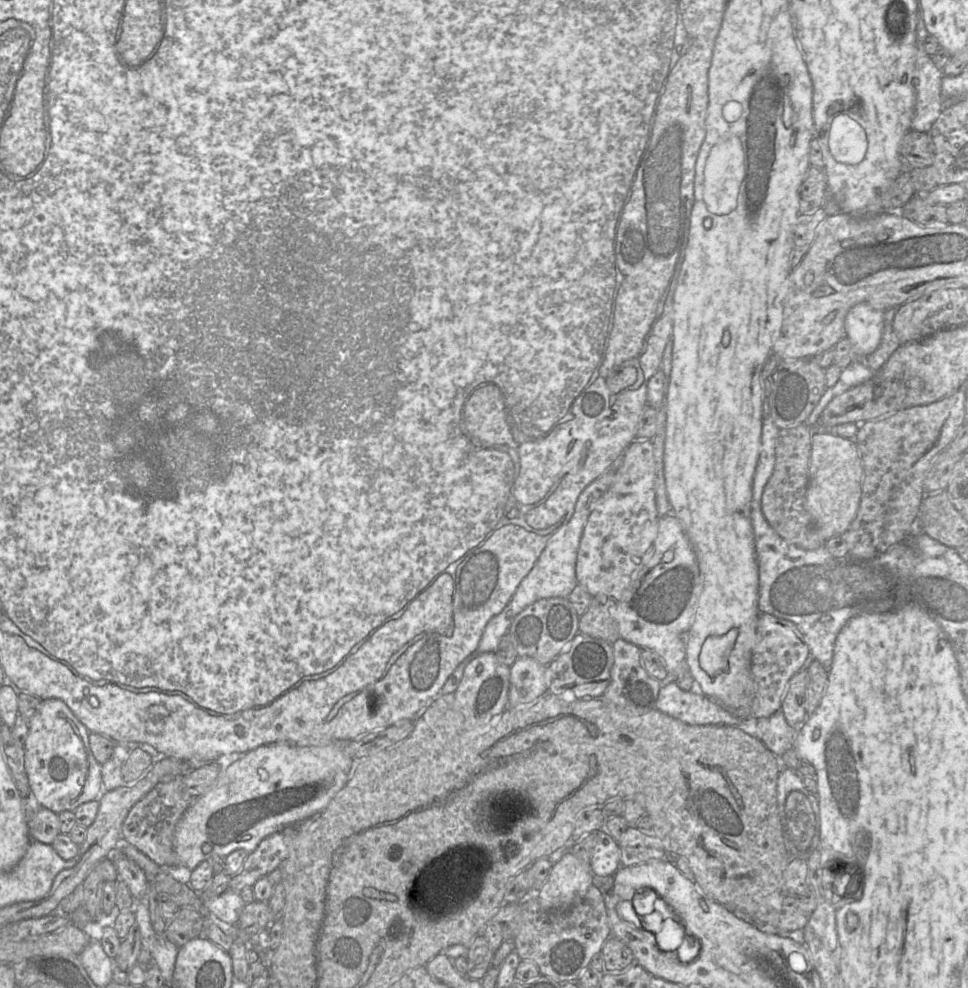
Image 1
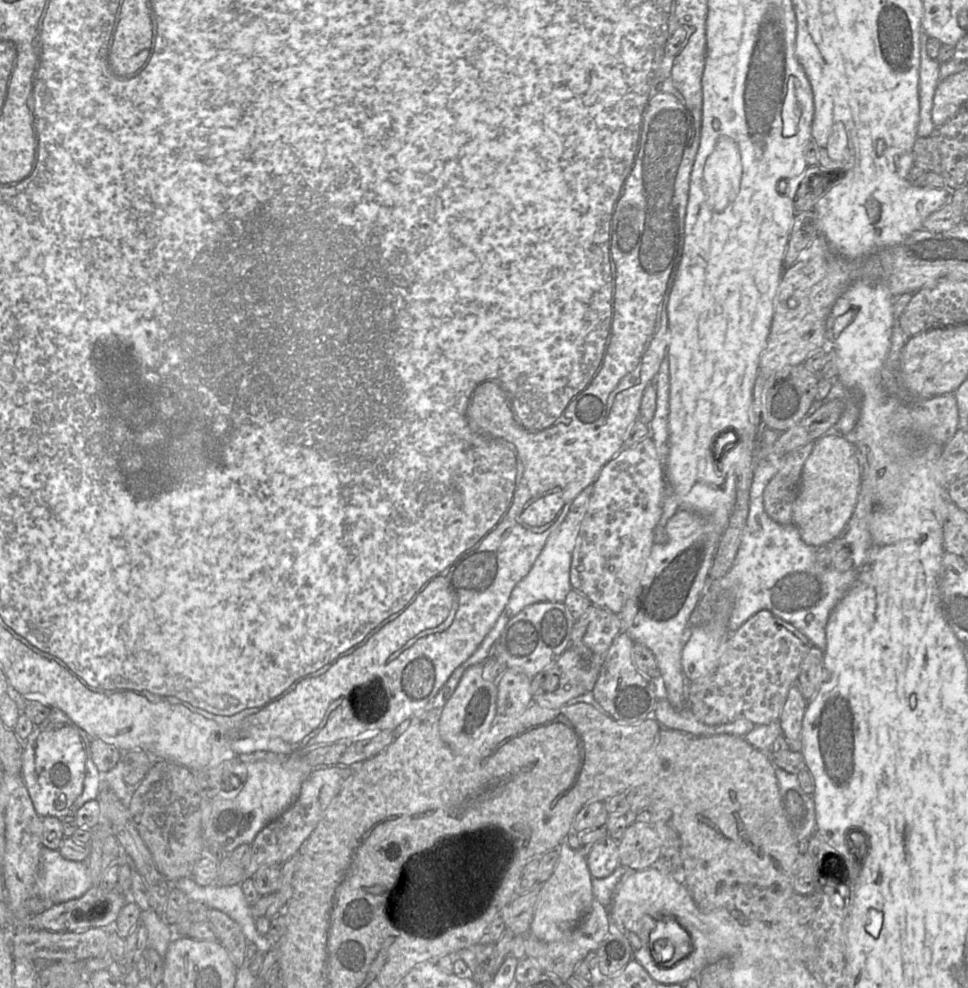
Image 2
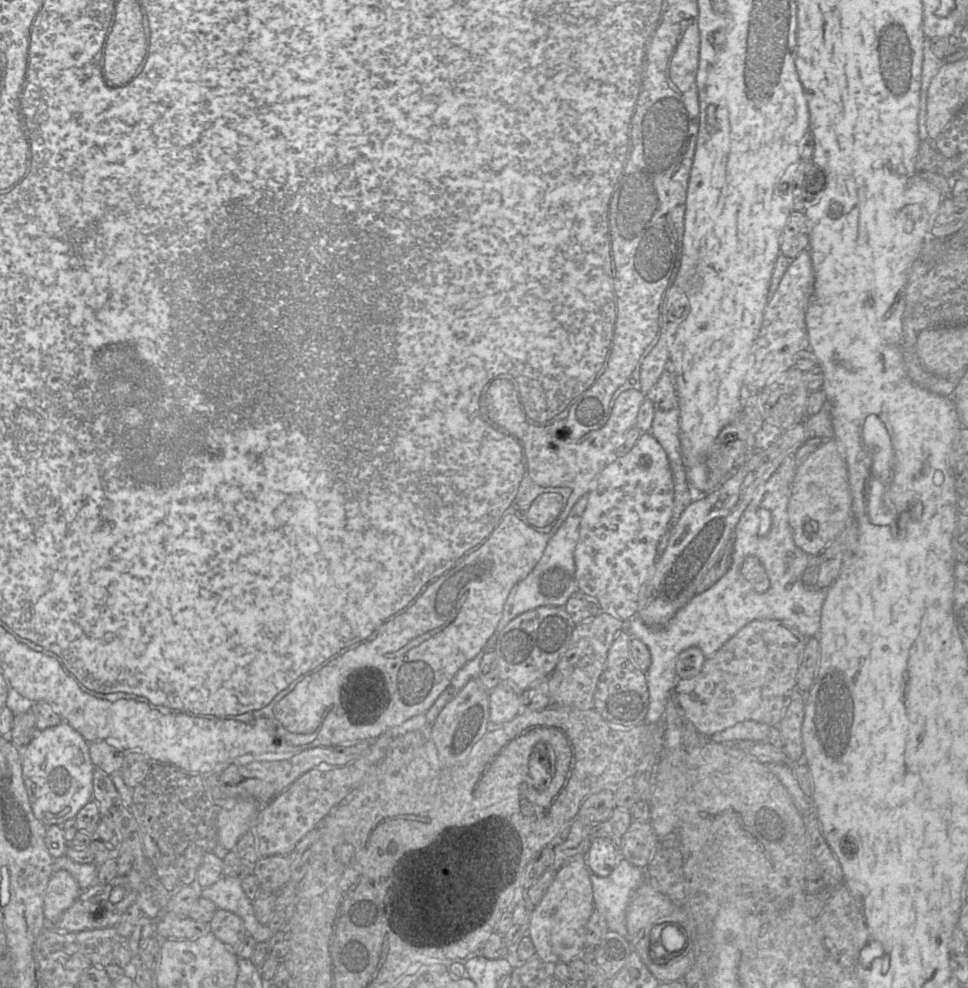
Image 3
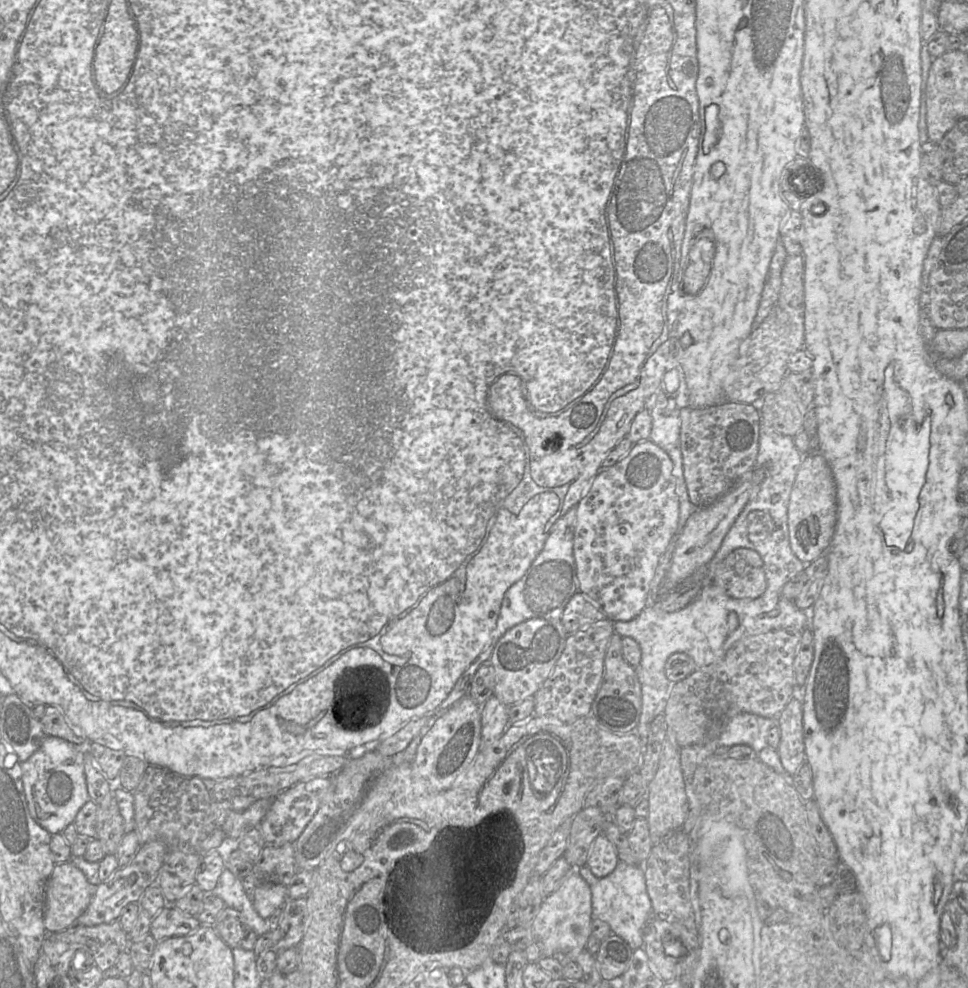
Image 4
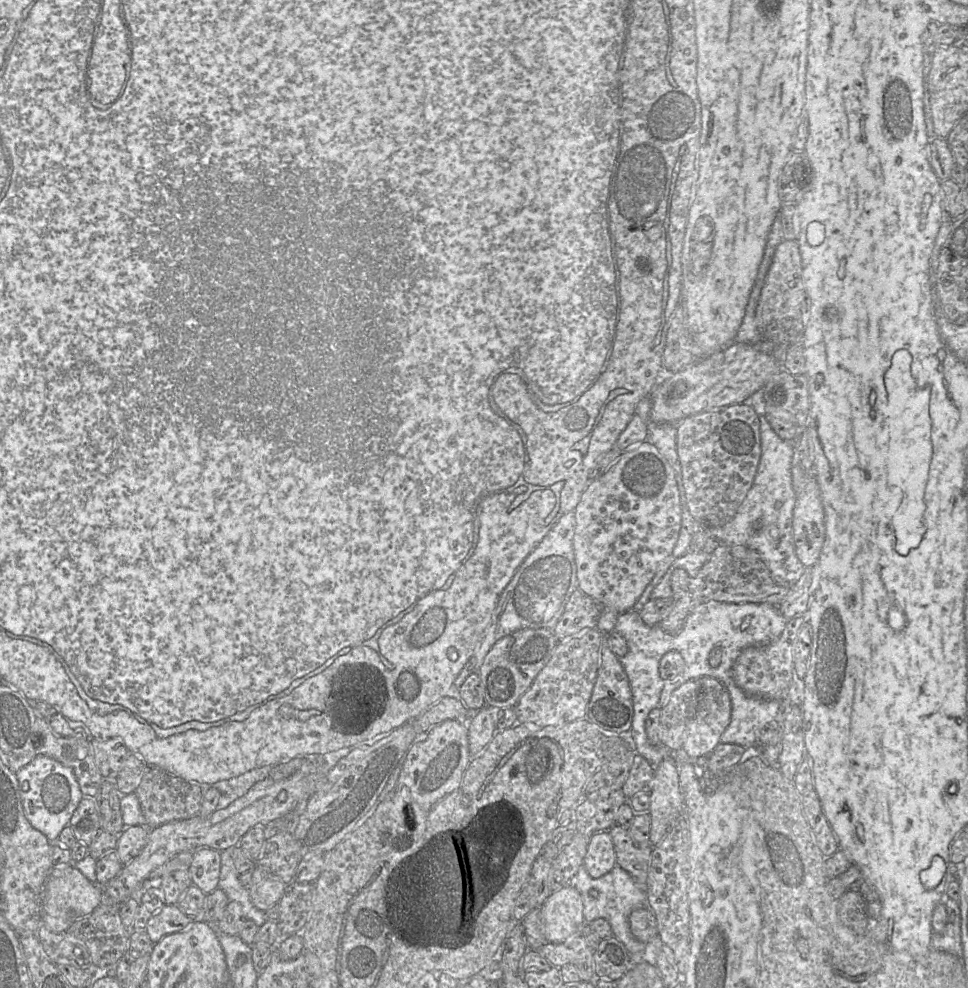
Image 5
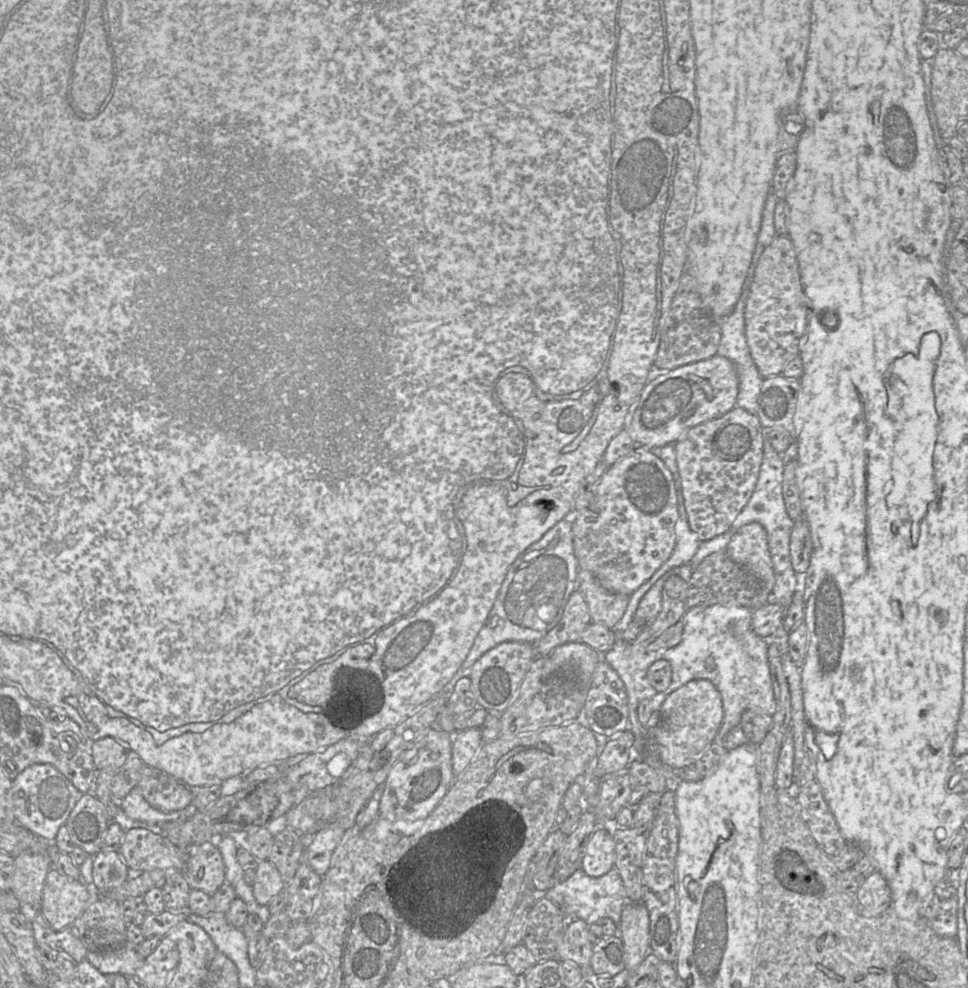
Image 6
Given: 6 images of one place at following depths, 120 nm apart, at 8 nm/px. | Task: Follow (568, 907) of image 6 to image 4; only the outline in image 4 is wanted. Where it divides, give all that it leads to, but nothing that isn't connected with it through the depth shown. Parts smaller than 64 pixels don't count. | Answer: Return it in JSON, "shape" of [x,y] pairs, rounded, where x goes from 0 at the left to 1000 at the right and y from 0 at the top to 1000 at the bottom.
{"shape":[[[639,871],[634,882],[623,889],[615,888],[606,876],[591,881],[596,881],[610,897],[612,930],[621,930],[628,934],[632,945],[642,948],[653,962],[664,960],[665,940],[674,929],[674,916],[663,874],[650,876]]]}

